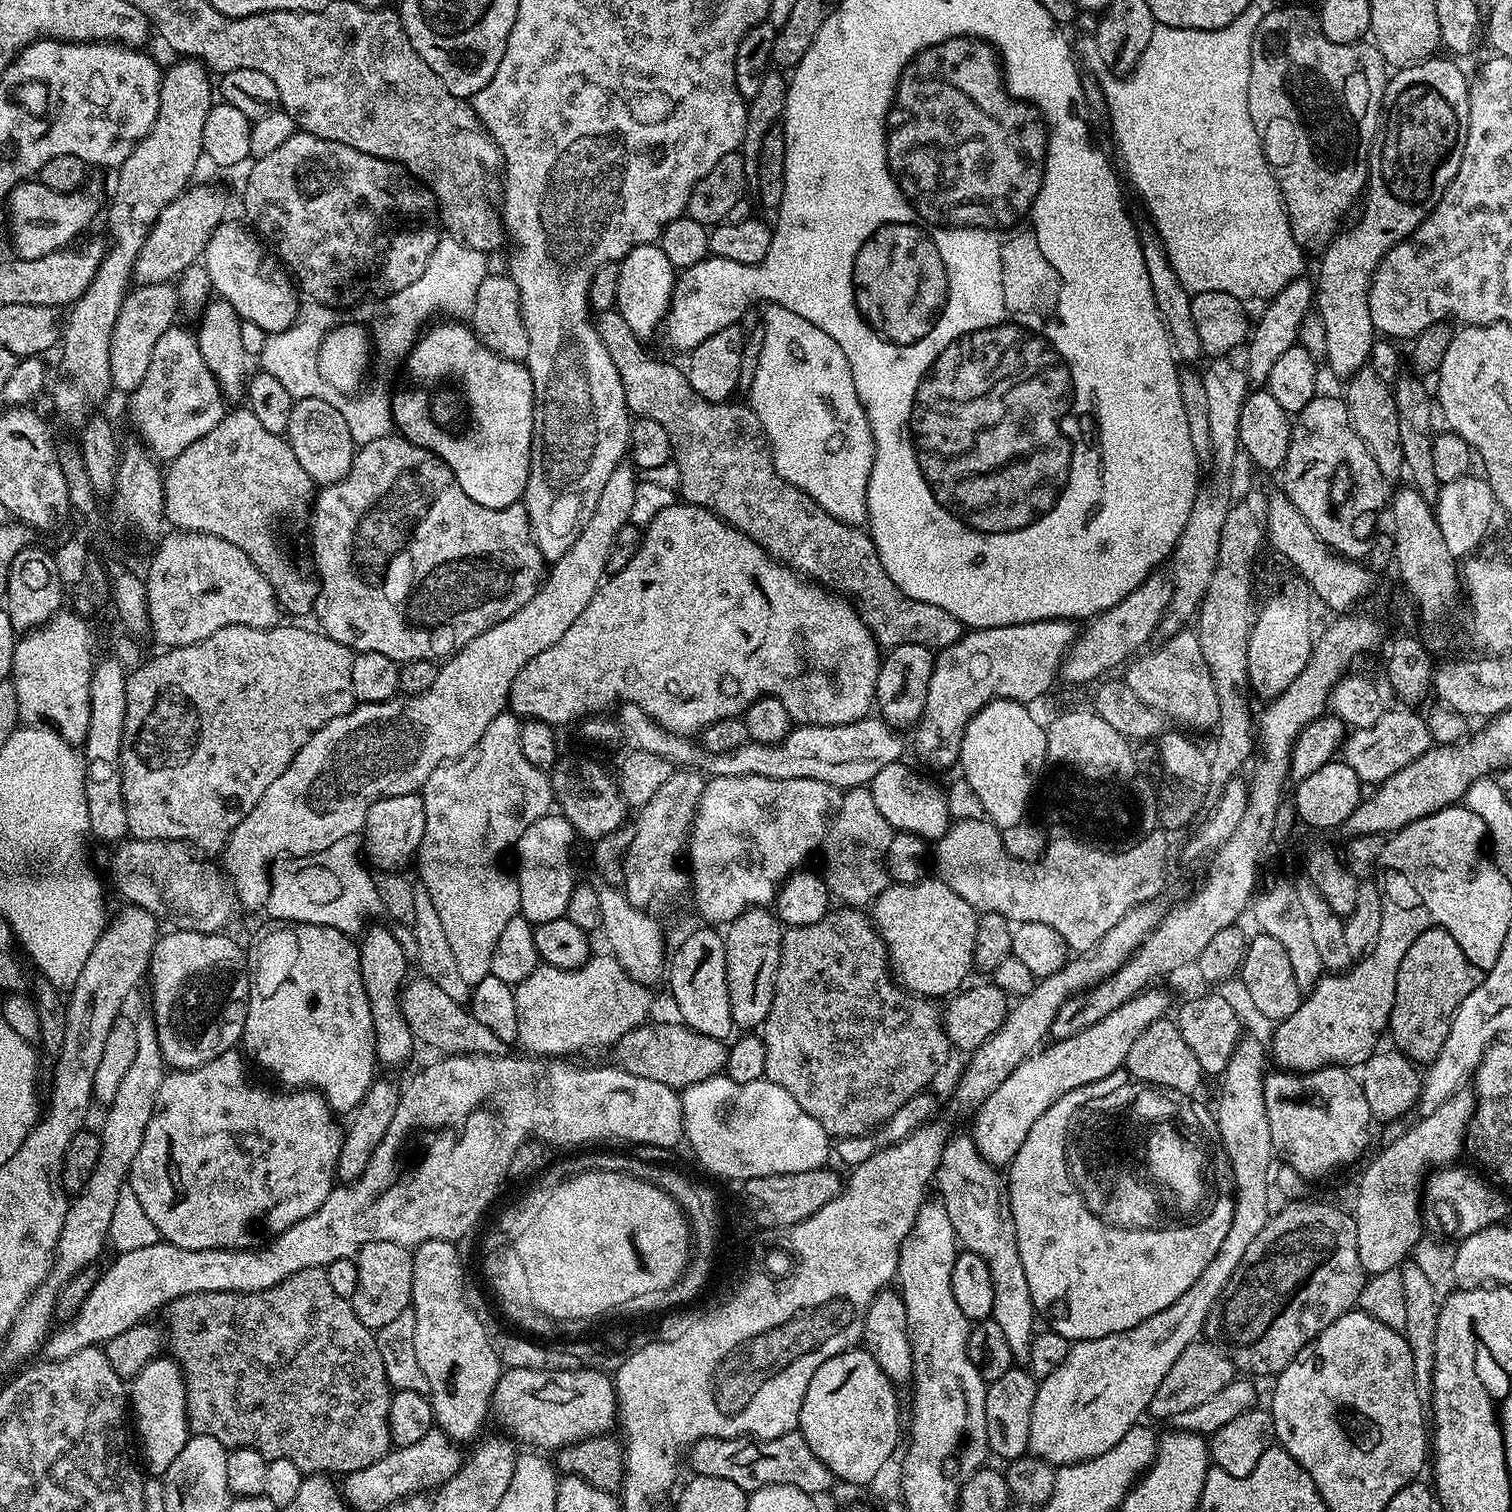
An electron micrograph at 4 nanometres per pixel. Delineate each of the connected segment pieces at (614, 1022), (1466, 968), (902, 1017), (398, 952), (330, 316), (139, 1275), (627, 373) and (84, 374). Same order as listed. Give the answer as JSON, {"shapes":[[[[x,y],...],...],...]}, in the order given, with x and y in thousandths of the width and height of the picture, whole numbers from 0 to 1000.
{"shapes":[[[[401,631],[401,632],[392,632],[388,635],[384,640],[364,640],[362,639],[356,639],[354,642],[345,649],[341,651],[341,657],[341,667],[343,668],[343,684],[341,688],[343,690],[348,693],[349,696],[355,697],[356,699],[360,700],[376,700],[378,696],[386,696],[388,693],[399,693],[405,692],[415,682],[419,681],[421,679],[427,677],[429,674],[429,672],[429,656],[428,653],[421,651],[415,646],[414,642],[409,638],[407,634]]],[[[944,614],[938,618],[925,639],[923,659],[917,679],[917,682],[921,683],[921,690],[937,704],[946,704],[956,688],[963,666],[970,657],[976,654],[979,647],[979,640],[970,634],[967,626],[962,623],[956,614]]],[[[556,599],[552,602],[548,602],[544,608],[538,610],[536,612],[528,612],[527,614],[519,613],[516,624],[516,636],[515,636],[513,651],[511,652],[511,664],[509,665],[508,673],[505,675],[504,681],[509,681],[513,683],[515,680],[519,680],[519,675],[560,675],[563,677],[563,675],[567,675],[567,677],[570,677],[571,680],[567,680],[567,685],[573,685],[573,692],[574,692],[574,701],[570,702],[573,706],[570,706],[570,710],[567,710],[563,718],[563,728],[561,729],[537,729],[537,736],[536,739],[538,739],[543,745],[544,747],[546,747],[548,752],[555,753],[558,751],[571,751],[576,749],[580,745],[584,744],[587,741],[592,735],[594,734],[601,727],[604,726],[608,722],[612,722],[614,719],[614,716],[619,712],[619,708],[624,705],[627,701],[627,695],[628,691],[627,685],[624,683],[624,675],[623,669],[621,666],[618,667],[617,662],[613,659],[606,659],[601,655],[600,653],[596,652],[591,647],[591,644],[589,642],[589,633],[587,627],[585,624],[585,622],[582,620],[579,615],[579,610],[571,603],[567,602],[563,599]]],[[[256,613],[249,614],[237,622],[238,641],[241,657],[243,658],[243,665],[246,671],[246,685],[249,700],[253,704],[265,704],[272,698],[274,687],[269,673],[265,670],[265,657],[271,645],[271,633],[267,632],[266,626],[260,620]]],[[[201,200],[196,206],[194,213],[191,217],[185,220],[178,220],[172,231],[171,243],[183,250],[191,258],[194,264],[201,264],[207,260],[205,251],[210,249],[210,233],[216,220],[221,217],[222,204],[208,200]]],[[[245,764],[242,774],[235,781],[220,785],[216,795],[206,804],[198,807],[194,811],[185,815],[176,825],[166,826],[146,826],[146,825],[119,825],[116,823],[105,820],[101,824],[80,828],[77,833],[64,845],[60,856],[55,860],[54,864],[48,871],[40,878],[36,878],[30,884],[28,890],[28,896],[30,899],[40,899],[50,896],[52,893],[58,891],[66,890],[73,885],[81,882],[81,880],[97,872],[98,869],[114,862],[119,857],[130,854],[173,854],[185,849],[188,845],[194,843],[200,839],[215,838],[224,832],[235,831],[238,825],[247,821],[258,821],[258,804],[254,802],[251,795],[249,794],[246,787],[246,774],[249,770],[249,765]]],[[[409,205],[399,207],[396,210],[396,216],[401,231],[403,231],[403,237],[406,237],[406,242],[411,250],[416,273],[421,276],[435,279],[435,282],[440,284],[444,293],[444,304],[450,312],[448,325],[454,333],[473,339],[477,344],[481,345],[484,349],[493,353],[499,358],[503,360],[511,370],[521,374],[532,382],[539,382],[548,387],[554,386],[550,388],[567,398],[569,408],[576,416],[583,429],[589,430],[594,427],[606,426],[621,430],[635,423],[639,415],[634,409],[631,409],[631,406],[628,406],[628,403],[623,403],[623,401],[611,399],[602,396],[588,382],[585,378],[579,359],[573,351],[559,347],[548,339],[545,339],[529,323],[516,315],[511,305],[509,292],[505,288],[499,274],[492,275],[489,270],[481,270],[481,267],[470,267],[468,265],[465,265],[458,257],[454,245],[452,243],[446,243],[444,241],[431,238],[426,233],[427,228],[421,223],[419,218],[414,216],[414,210],[411,210]]],[[[128,38],[117,39],[117,42],[114,42],[106,51],[106,67],[104,67],[104,75],[102,78],[102,83],[91,94],[91,97],[87,98],[86,104],[81,107],[77,116],[77,128],[74,130],[74,136],[71,138],[71,151],[74,153],[74,165],[68,167],[66,176],[63,179],[63,183],[60,187],[58,191],[47,202],[48,206],[44,209],[44,214],[41,217],[41,230],[42,228],[42,242],[41,247],[44,249],[50,249],[50,251],[69,251],[69,249],[73,249],[73,226],[75,221],[75,214],[78,213],[79,203],[82,196],[86,192],[87,185],[87,177],[91,171],[91,165],[94,165],[96,157],[101,147],[122,127],[122,125],[128,121],[127,116],[130,114],[132,106],[135,103],[134,97],[134,86],[136,84],[136,75],[139,75],[142,68],[142,56],[138,54],[139,48],[133,40]]]]}

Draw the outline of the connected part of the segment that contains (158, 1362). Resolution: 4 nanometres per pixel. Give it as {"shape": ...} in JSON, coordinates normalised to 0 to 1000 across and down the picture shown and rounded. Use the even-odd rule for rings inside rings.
{"shape":[[[104,898],[103,899],[99,900],[99,902],[97,903],[95,905],[94,905],[90,911],[87,913],[86,915],[86,934],[89,937],[89,947],[93,949],[93,958],[95,960],[95,966],[95,968],[97,969],[98,968],[99,974],[101,975],[108,975],[108,973],[111,972],[111,968],[112,967],[115,967],[115,964],[118,961],[120,960],[120,956],[122,956],[122,953],[123,952],[123,942],[124,940],[124,933],[123,933],[123,919],[122,919],[122,908],[119,907],[116,899],[113,898]]]}

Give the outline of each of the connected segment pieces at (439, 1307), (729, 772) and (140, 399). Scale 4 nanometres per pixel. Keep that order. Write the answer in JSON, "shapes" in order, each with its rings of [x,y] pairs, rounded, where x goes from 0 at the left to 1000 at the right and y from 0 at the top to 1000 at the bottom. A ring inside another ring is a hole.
{"shapes":[[[[283,820],[274,824],[272,828],[272,861],[274,866],[274,896],[276,896],[276,903],[282,909],[282,923],[286,927],[286,936],[290,944],[300,953],[314,953],[318,949],[317,944],[324,937],[325,923],[332,908],[331,897],[328,895],[326,884],[323,884],[319,874],[307,858],[307,839],[304,837],[302,823],[298,820]]],[[[581,475],[565,476],[557,480],[530,479],[524,481],[521,487],[515,492],[495,491],[488,493],[485,497],[471,500],[468,508],[471,513],[506,513],[515,516],[536,515],[551,522],[560,522],[576,519],[585,507],[598,500],[595,487],[593,482]]],[[[118,216],[111,217],[110,221],[107,221],[107,224],[102,226],[102,234],[99,234],[99,242],[97,242],[97,250],[94,250],[94,253],[90,256],[90,259],[87,260],[85,265],[87,265],[85,267],[85,272],[87,274],[88,282],[93,285],[93,288],[95,290],[93,291],[95,296],[106,306],[112,306],[118,300],[120,300],[123,295],[139,287],[139,284],[142,284],[142,282],[144,282],[144,279],[149,274],[149,269],[148,270],[149,263],[146,259],[139,242],[136,242],[129,222]]]]}

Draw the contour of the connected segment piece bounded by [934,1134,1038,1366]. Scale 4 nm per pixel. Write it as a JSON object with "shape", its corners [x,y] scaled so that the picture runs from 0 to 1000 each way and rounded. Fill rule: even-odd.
{"shape":[[[630,751],[623,761],[618,786],[622,788],[620,788],[621,793],[624,794],[626,803],[628,803],[633,821],[652,835],[657,848],[657,864],[655,872],[665,882],[670,900],[675,903],[679,903],[687,868],[683,862],[681,848],[679,848],[679,840],[673,829],[671,806],[667,797],[667,784],[662,773],[649,766],[642,751]]]}

